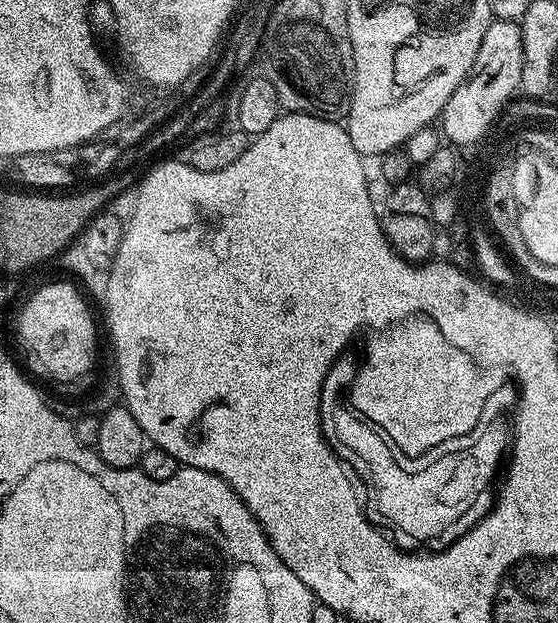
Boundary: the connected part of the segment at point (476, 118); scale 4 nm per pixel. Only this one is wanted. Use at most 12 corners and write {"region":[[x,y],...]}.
{"region":[[494,19],[439,129],[473,145],[520,90],[520,24]]}

